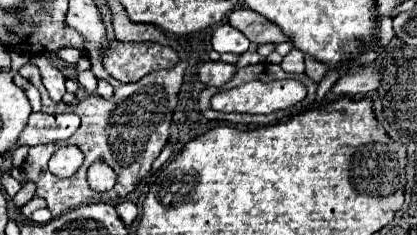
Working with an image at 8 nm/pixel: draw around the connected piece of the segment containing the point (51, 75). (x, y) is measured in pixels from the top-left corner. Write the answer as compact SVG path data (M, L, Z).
M33 54L30 56L31 64L35 64L41 70L41 78L43 78L43 86L47 88L49 96L53 102L61 102L63 94L65 94L65 76L53 68L44 54Z

